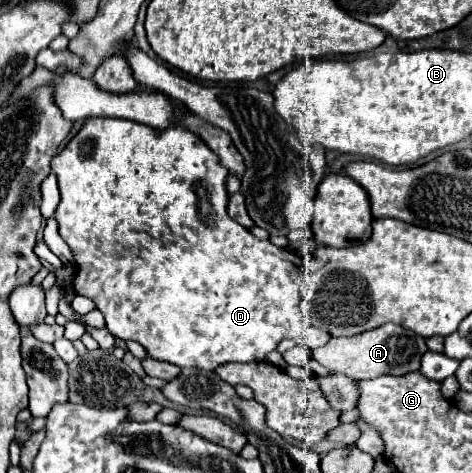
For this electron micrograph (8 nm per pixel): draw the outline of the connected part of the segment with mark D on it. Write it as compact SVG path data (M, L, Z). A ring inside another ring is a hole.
M89 118L85 126L73 136L73 140L65 146L65 150L51 160L51 170L59 178L61 202L57 206L55 218L59 222L59 232L67 246L75 256L75 278L73 288L77 294L91 298L97 308L105 314L107 330L121 340L139 342L149 358L171 362L179 368L203 368L215 370L219 364L227 362L263 362L269 352L277 348L277 344L285 338L295 338L299 330L299 284L303 276L303 260L299 254L289 252L285 248L273 246L269 240L257 240L251 232L247 232L241 224L227 216L229 194L225 190L227 172L221 168L217 156L187 128L169 128L165 132L157 132L157 128L149 128L145 124L137 124L133 120L121 118Z

